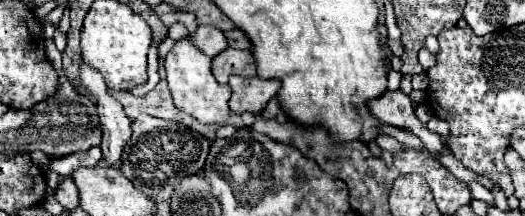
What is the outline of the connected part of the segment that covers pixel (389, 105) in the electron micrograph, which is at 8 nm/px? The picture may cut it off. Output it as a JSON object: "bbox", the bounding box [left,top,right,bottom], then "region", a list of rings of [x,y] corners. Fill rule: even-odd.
{"bbox":[368,90,446,158],"region":[[[396,90],[396,92],[384,92],[380,98],[376,98],[374,102],[368,102],[372,114],[382,122],[382,124],[388,124],[388,126],[394,126],[394,128],[400,128],[400,130],[406,130],[414,136],[418,136],[426,150],[438,158],[440,154],[446,152],[446,144],[442,142],[440,134],[434,134],[430,132],[414,114],[414,108],[412,108],[412,102],[410,98]]]}

